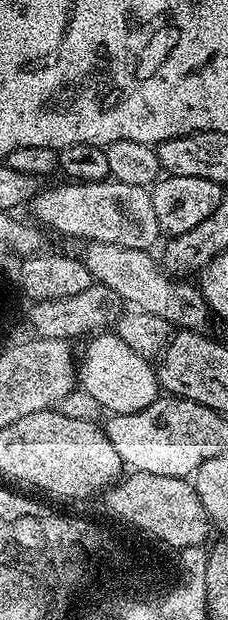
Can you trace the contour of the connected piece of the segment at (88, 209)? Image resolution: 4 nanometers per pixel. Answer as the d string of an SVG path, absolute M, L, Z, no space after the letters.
M111 178L98 182L63 182L58 188L41 187L34 194L34 198L28 201L27 211L32 211L31 219L39 225L49 224L56 232L64 236L73 236L79 242L110 242L117 244L119 248L143 248L155 249L156 239L161 239L162 233L158 226L158 218L154 215L152 194L148 188L142 186L126 186L126 182L118 182Z

